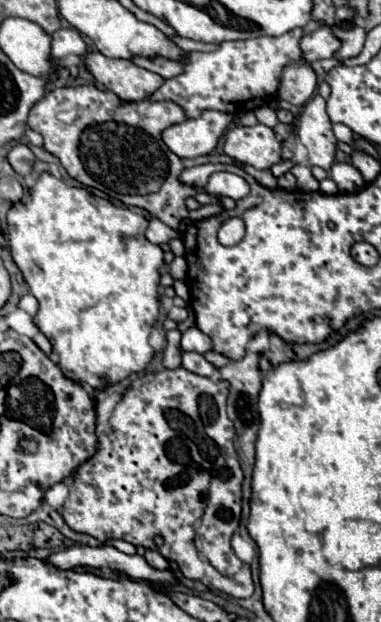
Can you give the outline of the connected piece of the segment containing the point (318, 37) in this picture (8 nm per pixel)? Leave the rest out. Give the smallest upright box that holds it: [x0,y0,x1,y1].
[300,26,340,62]

